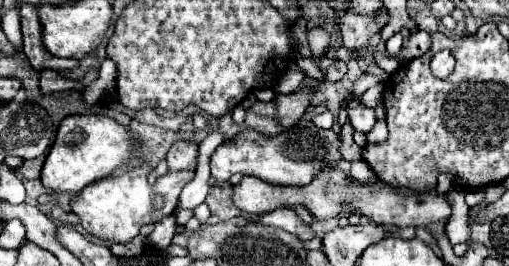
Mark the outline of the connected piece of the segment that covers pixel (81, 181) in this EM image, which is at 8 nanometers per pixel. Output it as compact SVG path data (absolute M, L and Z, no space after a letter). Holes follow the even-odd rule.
M66 116L58 126L58 134L46 156L40 180L52 192L80 192L88 184L102 180L116 168L132 162L138 146L140 142L132 130L108 116ZM76 138L80 140L76 142Z

